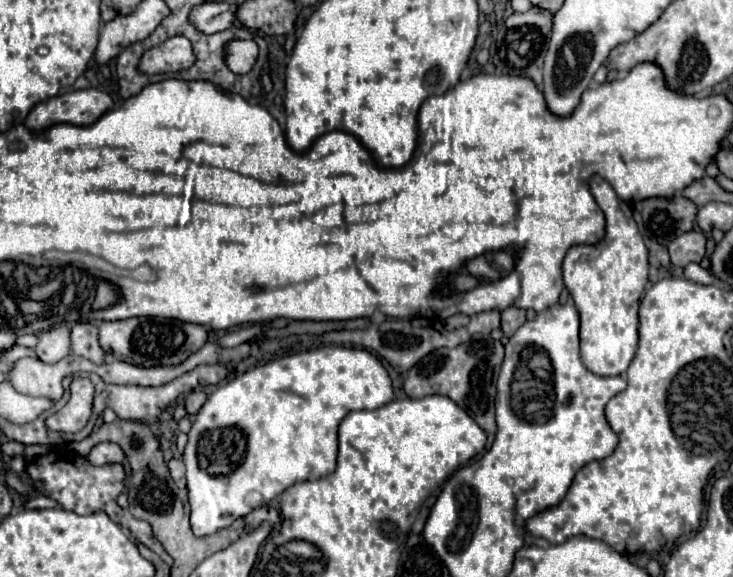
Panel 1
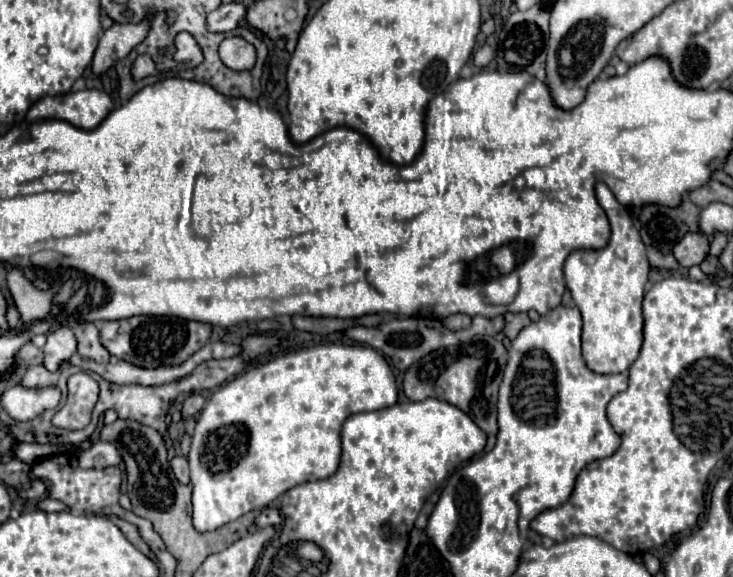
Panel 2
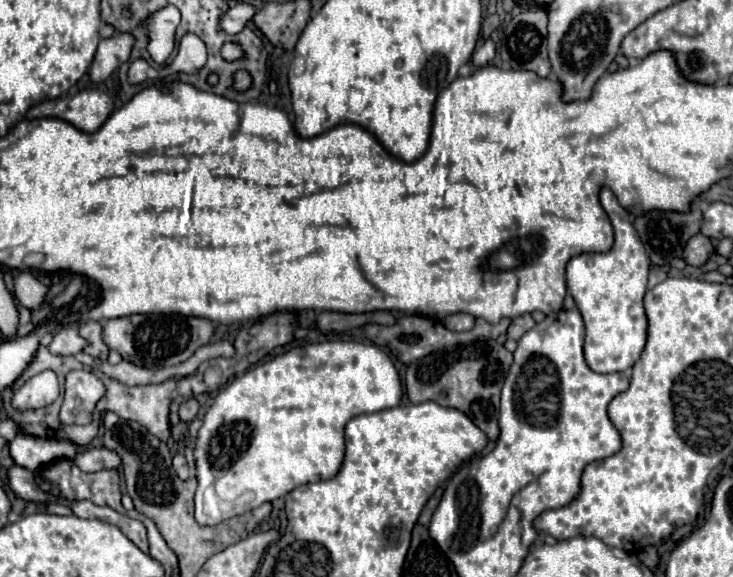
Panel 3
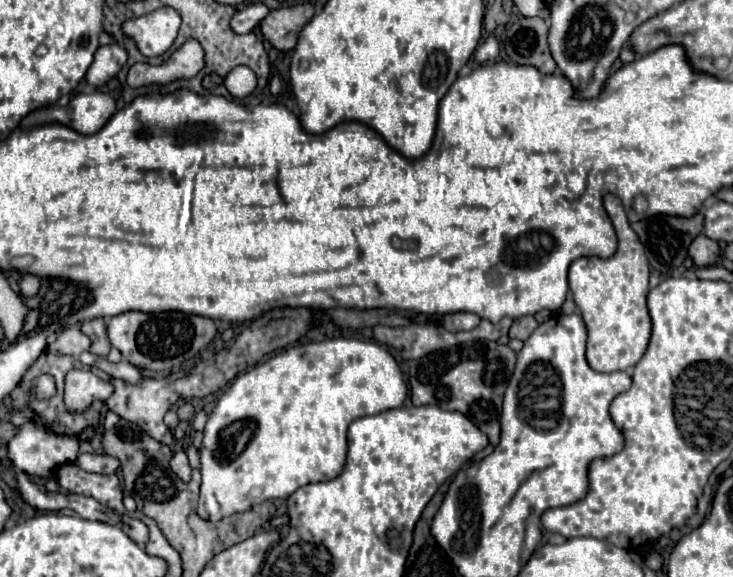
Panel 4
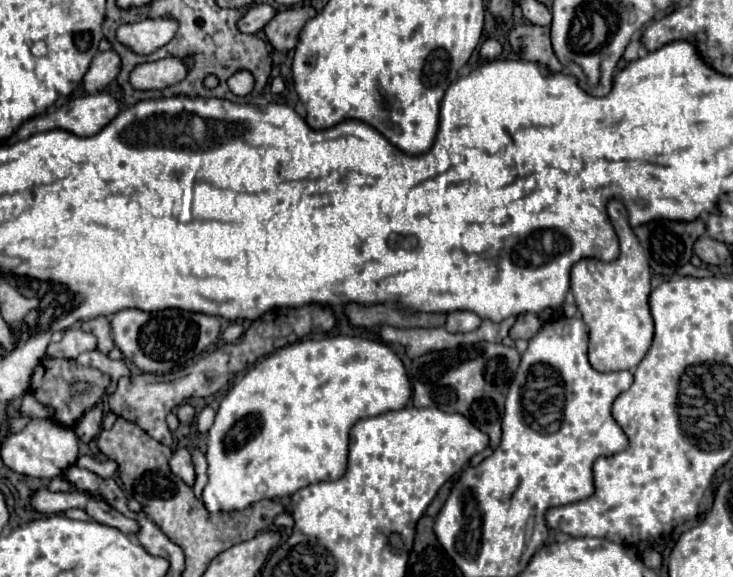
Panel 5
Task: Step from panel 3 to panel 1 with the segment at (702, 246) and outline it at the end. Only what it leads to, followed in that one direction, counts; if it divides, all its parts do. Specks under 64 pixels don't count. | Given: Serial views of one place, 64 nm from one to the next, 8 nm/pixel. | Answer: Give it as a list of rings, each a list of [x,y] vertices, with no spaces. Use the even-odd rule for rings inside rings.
[[[690,230],[668,244],[670,262],[674,266],[686,266],[690,262],[700,262],[706,254],[706,236],[700,230]]]

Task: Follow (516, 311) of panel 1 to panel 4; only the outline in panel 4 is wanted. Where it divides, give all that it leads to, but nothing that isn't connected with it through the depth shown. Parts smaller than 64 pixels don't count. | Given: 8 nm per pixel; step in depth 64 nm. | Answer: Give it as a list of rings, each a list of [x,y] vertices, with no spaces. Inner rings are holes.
[[[522,316],[516,318],[514,324],[510,326],[510,338],[518,338],[518,340],[526,340],[534,330],[536,330],[538,322],[534,320],[534,316]]]

